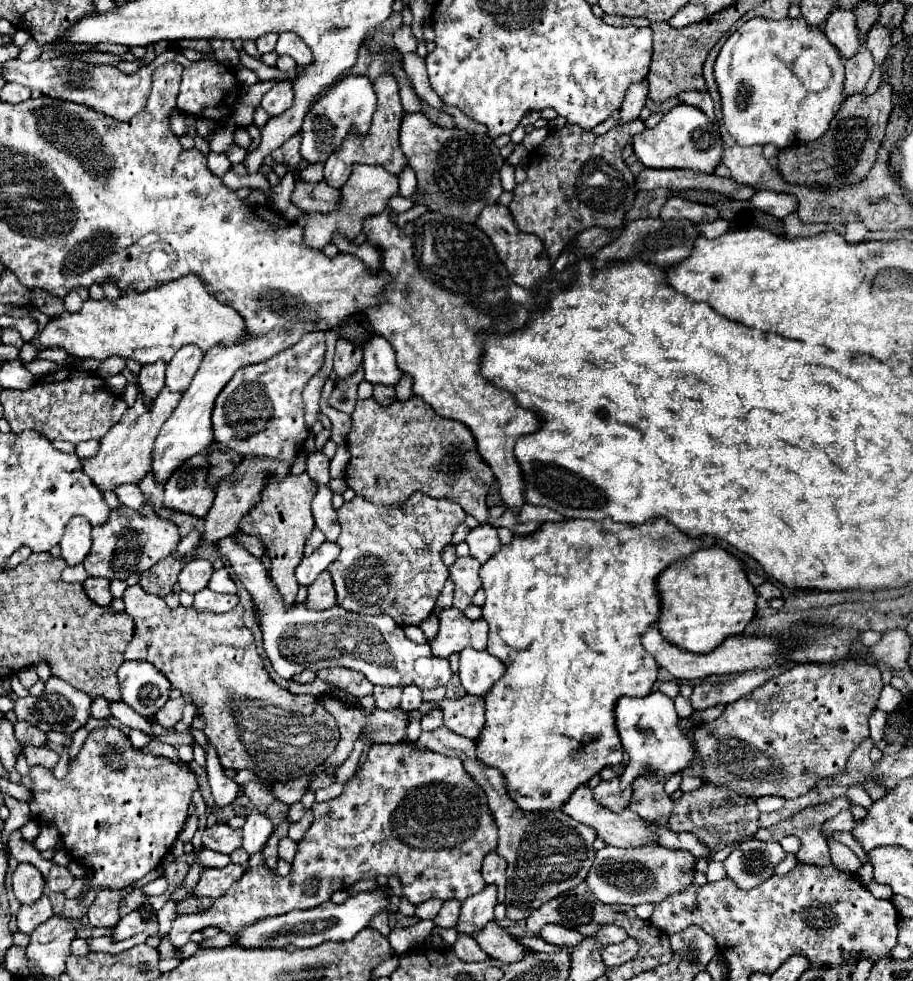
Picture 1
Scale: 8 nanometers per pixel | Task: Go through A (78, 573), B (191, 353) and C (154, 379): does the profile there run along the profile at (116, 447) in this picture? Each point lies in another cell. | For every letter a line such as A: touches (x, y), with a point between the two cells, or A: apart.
A: apart
B: touches (172, 390)
C: touches (152, 402)

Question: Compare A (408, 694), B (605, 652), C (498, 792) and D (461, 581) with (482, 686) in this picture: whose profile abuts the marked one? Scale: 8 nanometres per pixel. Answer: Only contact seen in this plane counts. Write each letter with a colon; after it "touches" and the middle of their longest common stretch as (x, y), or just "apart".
A: apart
B: touches (503, 673)
C: apart
D: apart

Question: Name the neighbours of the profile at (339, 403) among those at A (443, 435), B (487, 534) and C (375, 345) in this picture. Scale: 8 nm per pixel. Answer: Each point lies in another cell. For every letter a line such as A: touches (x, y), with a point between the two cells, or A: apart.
A: touches (354, 408)
B: apart
C: touches (363, 370)

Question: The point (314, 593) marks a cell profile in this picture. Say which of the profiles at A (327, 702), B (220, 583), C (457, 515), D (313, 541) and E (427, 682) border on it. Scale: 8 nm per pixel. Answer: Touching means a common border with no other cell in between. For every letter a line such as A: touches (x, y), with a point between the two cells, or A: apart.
A: apart
B: apart
C: touches (333, 585)
D: apart
E: touches (318, 609)

